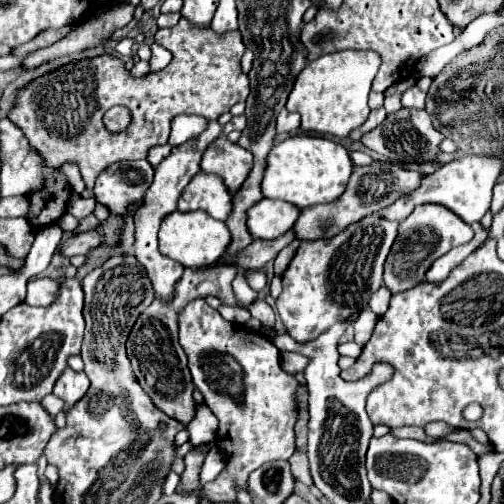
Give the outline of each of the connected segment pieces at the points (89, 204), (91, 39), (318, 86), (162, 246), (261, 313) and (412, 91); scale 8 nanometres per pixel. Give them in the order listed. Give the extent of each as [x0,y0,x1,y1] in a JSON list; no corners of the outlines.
[[67,197,96,219],[21,4,135,70],[287,50,381,138],[159,212,231,268],[249,300,275,326],[401,86,425,108]]

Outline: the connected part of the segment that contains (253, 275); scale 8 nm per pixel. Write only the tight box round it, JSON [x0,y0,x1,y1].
[243,270,267,292]

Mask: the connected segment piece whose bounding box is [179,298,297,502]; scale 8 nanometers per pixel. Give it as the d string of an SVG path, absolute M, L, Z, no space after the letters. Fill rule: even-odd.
M203 298L191 300L183 310L179 310L179 344L183 346L189 358L189 370L193 376L193 384L205 398L205 404L219 420L219 430L215 438L215 446L227 456L225 470L211 482L203 486L203 498L209 502L233 502L237 500L237 488L247 490L247 476L257 470L267 460L289 460L295 452L295 404L293 394L297 388L297 380L293 374L285 372L279 364L279 350L259 332L249 332L243 326L231 324L219 316L215 308L211 308Z

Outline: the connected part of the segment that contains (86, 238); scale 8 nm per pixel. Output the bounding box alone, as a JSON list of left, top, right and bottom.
[59,232,101,256]

